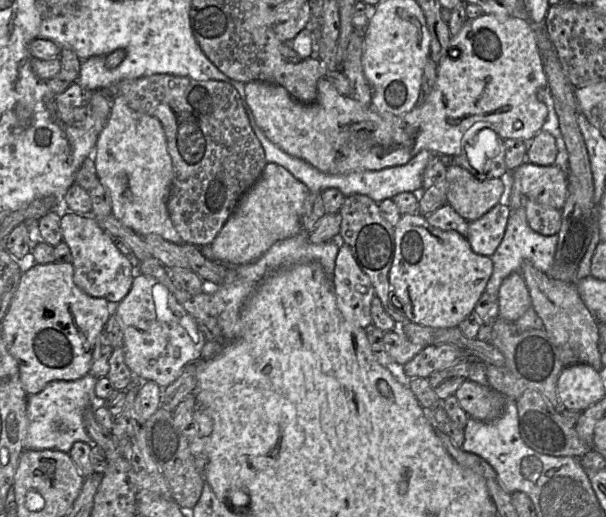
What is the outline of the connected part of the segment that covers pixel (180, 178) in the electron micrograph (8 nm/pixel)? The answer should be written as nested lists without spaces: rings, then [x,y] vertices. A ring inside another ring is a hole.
[[[154,74],[121,81],[116,95],[124,96],[132,110],[153,116],[162,124],[173,166],[167,202],[171,221],[183,243],[211,245],[240,197],[267,164],[238,91],[223,81]]]

